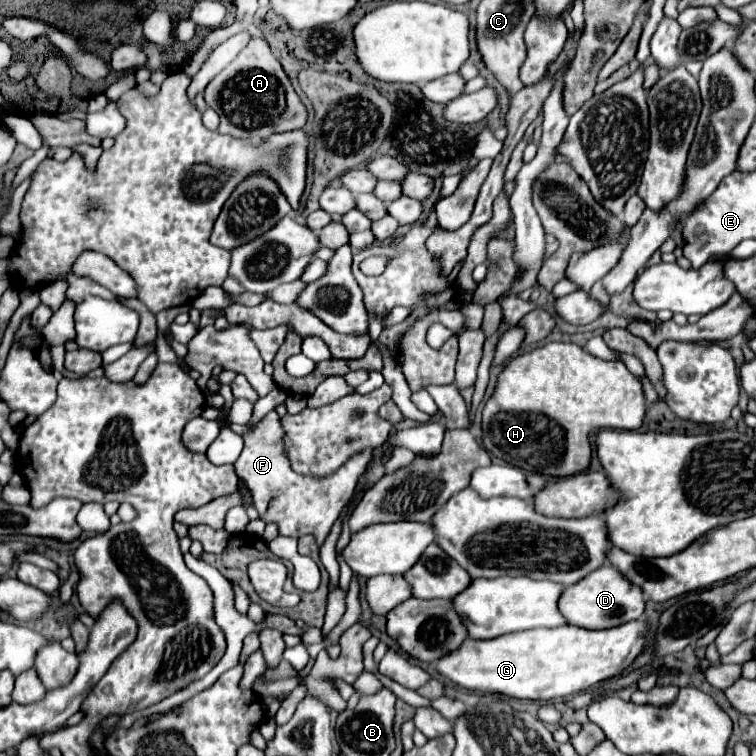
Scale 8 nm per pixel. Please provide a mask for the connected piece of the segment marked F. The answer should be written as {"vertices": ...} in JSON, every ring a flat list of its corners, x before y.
{"vertices":[[269,411,253,427,231,425,231,429,245,441,243,453,235,461,235,471,237,477,243,481,243,485,247,485,247,489,253,493,255,509,259,511,261,519,265,523,277,523,279,533,287,537,313,535,317,545,321,547,333,523,339,519,341,507,345,507,347,501,351,499,357,479,367,469,367,463,373,457,371,449,363,449,361,453,353,455,327,477,313,477,313,475,299,475,291,469,285,451,285,431,281,427,277,411]]}

